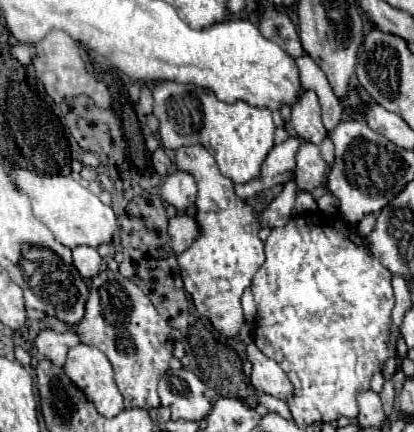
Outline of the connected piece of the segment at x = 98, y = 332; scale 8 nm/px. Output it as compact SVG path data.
M102 271L90 283L90 297L86 301L86 313L76 327L82 343L100 349L112 363L116 373L116 385L124 397L126 409L158 409L160 399L156 393L158 379L168 369L172 357L172 327L158 315L152 301L134 285L126 281L118 271Z

